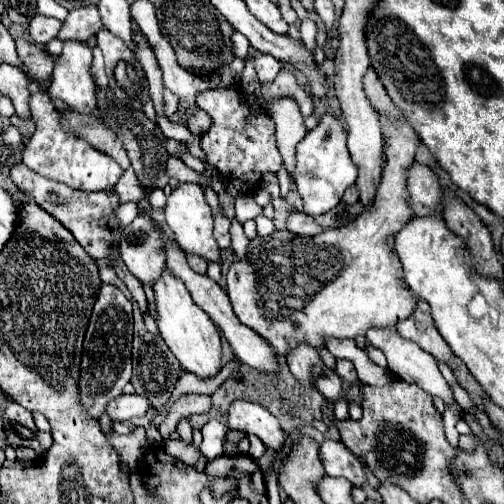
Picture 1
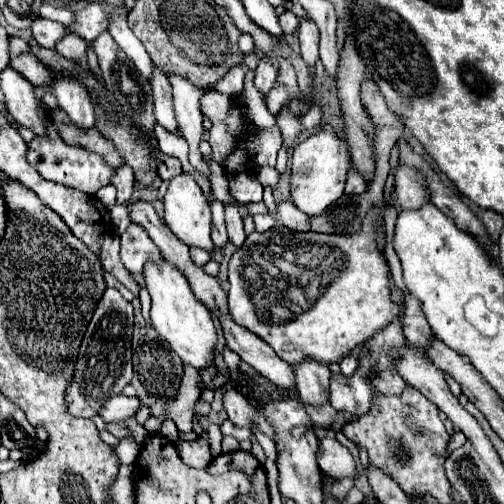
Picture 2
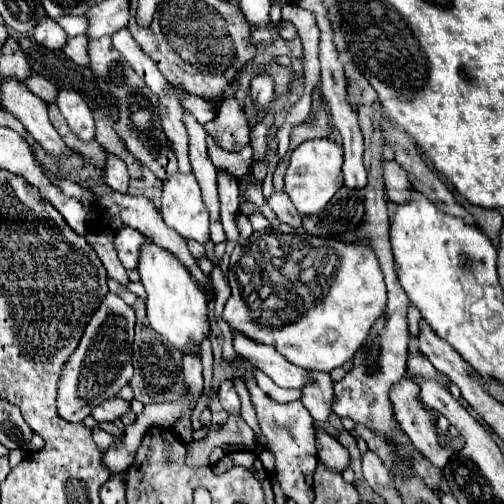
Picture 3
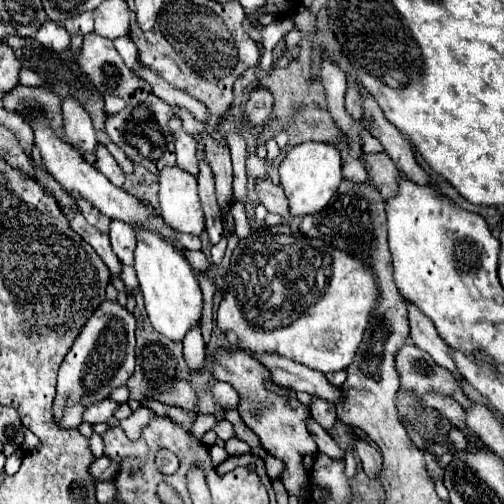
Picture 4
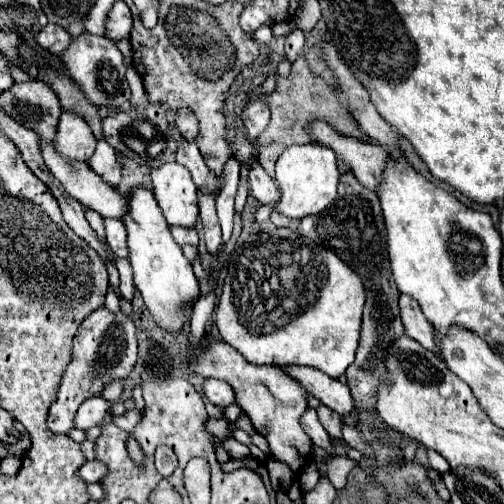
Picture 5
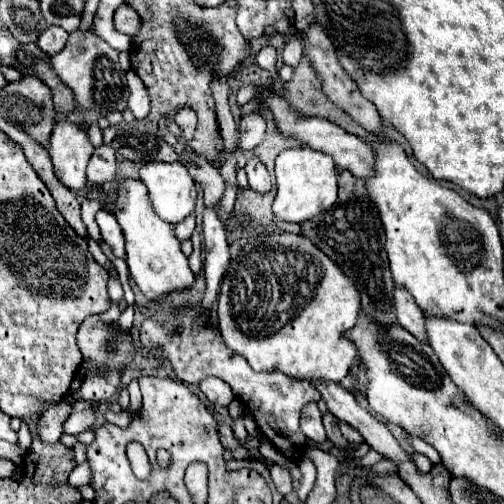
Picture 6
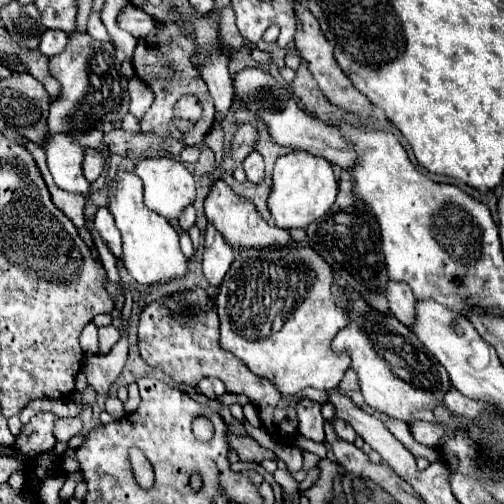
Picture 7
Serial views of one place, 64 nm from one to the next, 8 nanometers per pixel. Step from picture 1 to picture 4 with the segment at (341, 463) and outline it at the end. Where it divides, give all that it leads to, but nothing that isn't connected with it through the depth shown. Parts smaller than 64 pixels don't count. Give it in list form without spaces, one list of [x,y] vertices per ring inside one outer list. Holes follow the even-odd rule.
[[[312,418],[308,420],[308,430],[312,432],[312,438],[316,440],[318,450],[322,454],[326,454],[332,460],[344,460],[344,450],[334,442],[334,438],[316,420],[312,420]]]

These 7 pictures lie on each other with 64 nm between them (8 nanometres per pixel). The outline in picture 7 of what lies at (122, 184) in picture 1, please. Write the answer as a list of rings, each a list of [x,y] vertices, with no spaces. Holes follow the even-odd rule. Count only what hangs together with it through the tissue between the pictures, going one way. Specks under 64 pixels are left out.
[[[88,150],[88,156],[84,160],[84,174],[88,182],[94,182],[106,168],[108,160],[102,156],[100,150]]]

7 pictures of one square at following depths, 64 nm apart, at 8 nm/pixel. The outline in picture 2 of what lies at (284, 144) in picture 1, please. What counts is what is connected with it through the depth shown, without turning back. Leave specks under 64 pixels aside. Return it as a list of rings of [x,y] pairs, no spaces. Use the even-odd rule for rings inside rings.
[[[286,106],[286,108],[282,108],[282,110],[276,114],[276,124],[278,124],[280,132],[282,132],[282,146],[284,146],[286,150],[290,150],[290,148],[294,146],[294,140],[296,140],[296,138],[300,136],[300,132],[302,132],[300,116],[292,114],[292,112],[288,110],[288,106]]]

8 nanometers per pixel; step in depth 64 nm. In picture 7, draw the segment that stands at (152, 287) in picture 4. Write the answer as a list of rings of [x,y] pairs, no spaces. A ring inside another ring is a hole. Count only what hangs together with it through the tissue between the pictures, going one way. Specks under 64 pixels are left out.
[[[118,172],[108,192],[108,210],[112,212],[116,220],[116,228],[120,230],[122,242],[124,242],[122,262],[126,270],[132,274],[132,278],[142,286],[164,284],[164,282],[182,278],[188,272],[188,262],[180,250],[178,232],[168,220],[164,220],[162,216],[156,216],[156,212],[144,206],[142,194],[144,194],[144,188],[140,178],[130,172]]]

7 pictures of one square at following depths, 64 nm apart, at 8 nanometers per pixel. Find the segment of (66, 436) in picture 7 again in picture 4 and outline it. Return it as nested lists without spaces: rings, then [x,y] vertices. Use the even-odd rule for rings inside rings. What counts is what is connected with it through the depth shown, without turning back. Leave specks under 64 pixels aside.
[[[106,398],[106,400],[102,400],[100,404],[92,404],[92,406],[86,408],[84,420],[90,422],[90,424],[96,424],[96,422],[108,422],[108,420],[114,416],[114,410],[116,410],[118,406],[120,406],[118,402]]]

